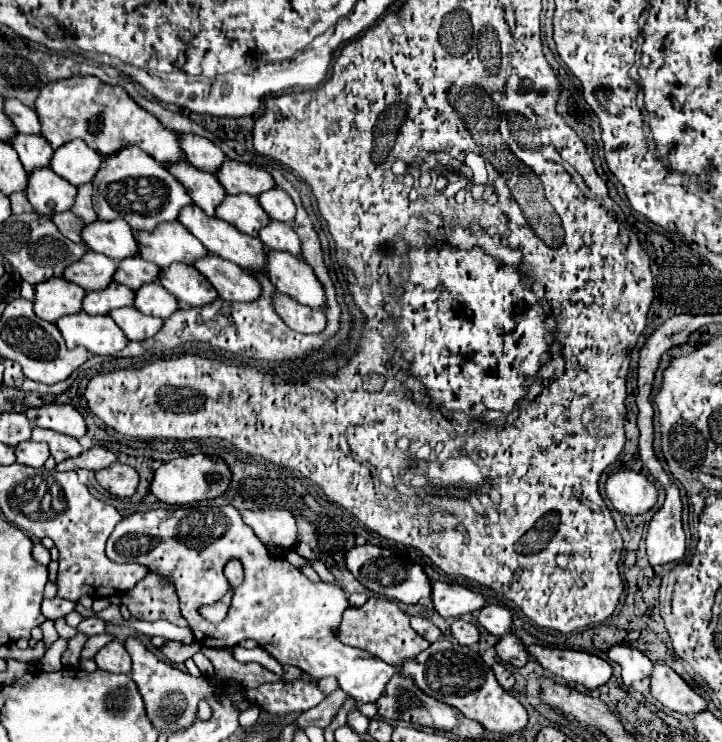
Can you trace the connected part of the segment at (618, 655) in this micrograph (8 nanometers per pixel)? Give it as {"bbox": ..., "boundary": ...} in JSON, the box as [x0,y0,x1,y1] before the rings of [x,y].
{"bbox":[608,646,654,686],"boundary":[[[612,646],[608,650],[608,658],[622,666],[622,680],[626,686],[632,686],[638,680],[648,678],[654,668],[648,656],[630,646]]]}

